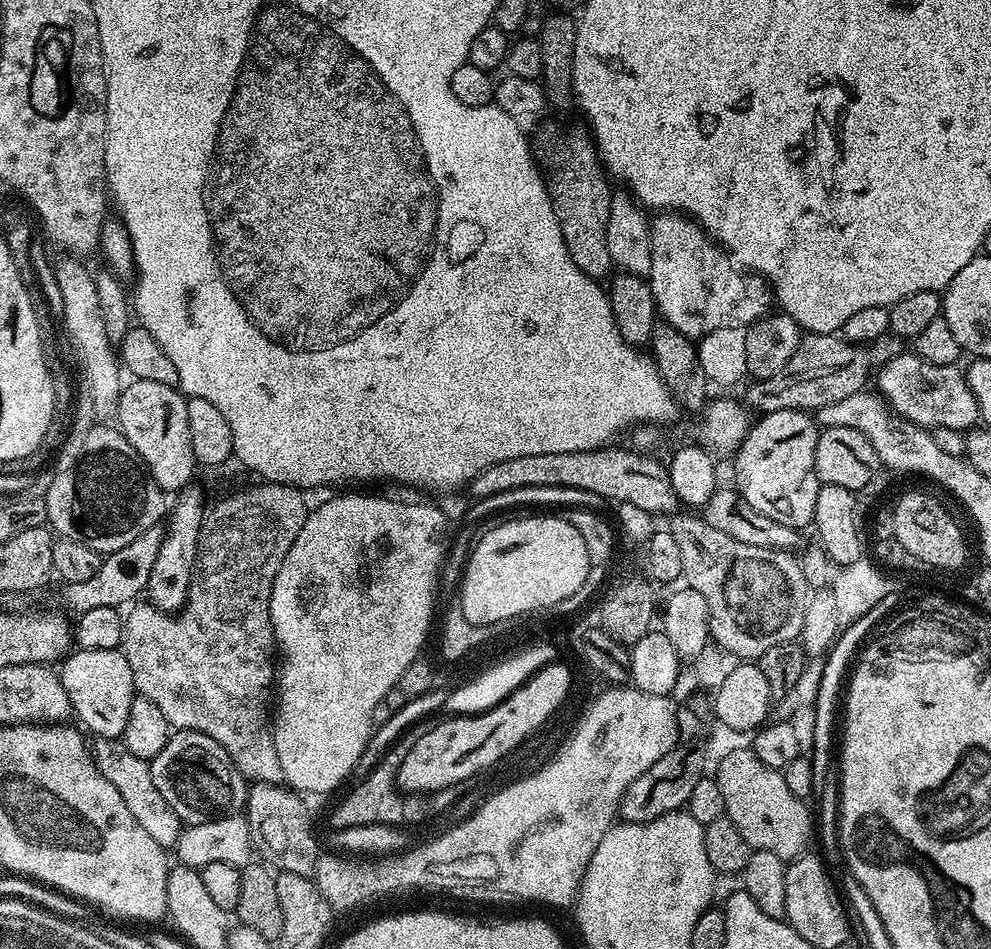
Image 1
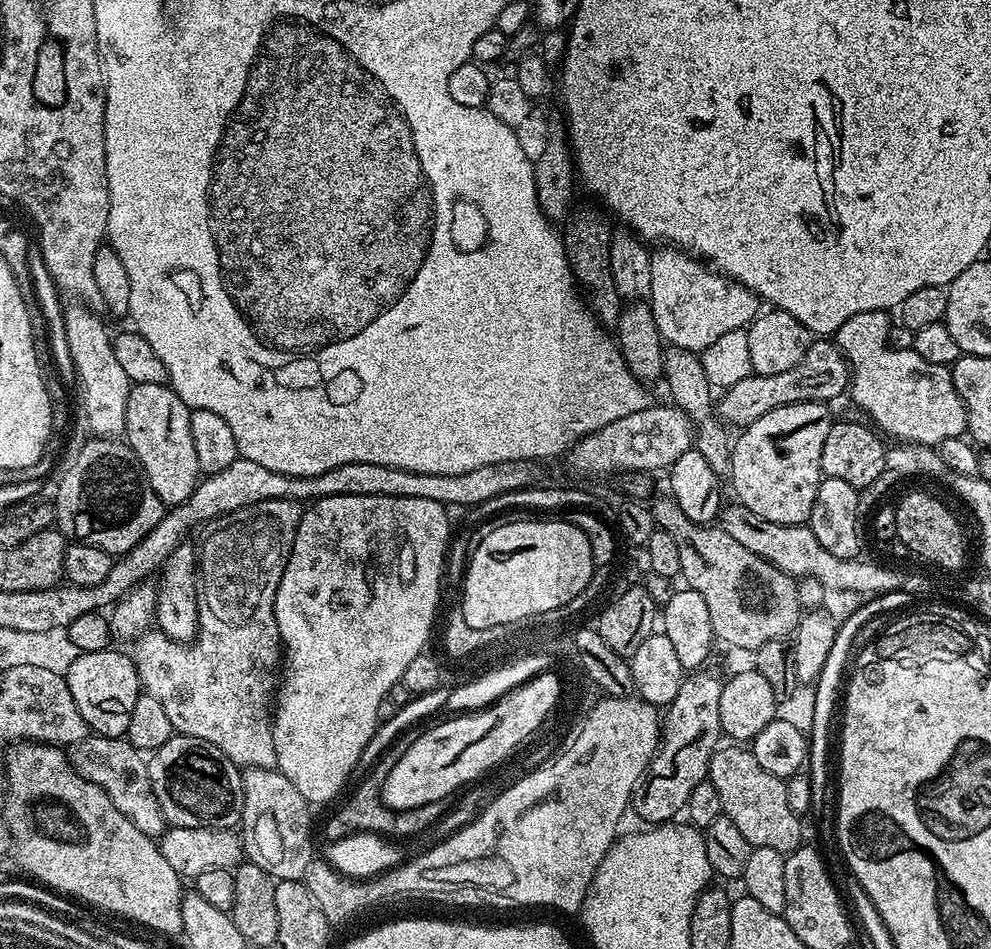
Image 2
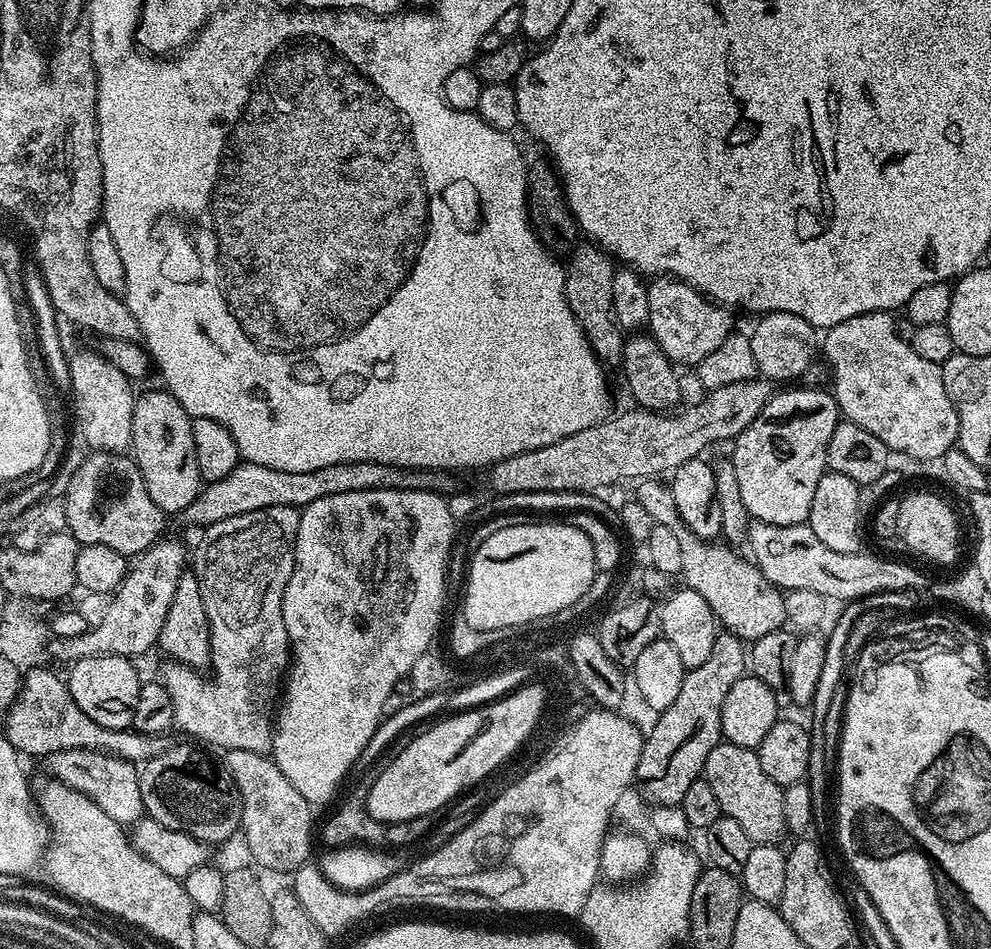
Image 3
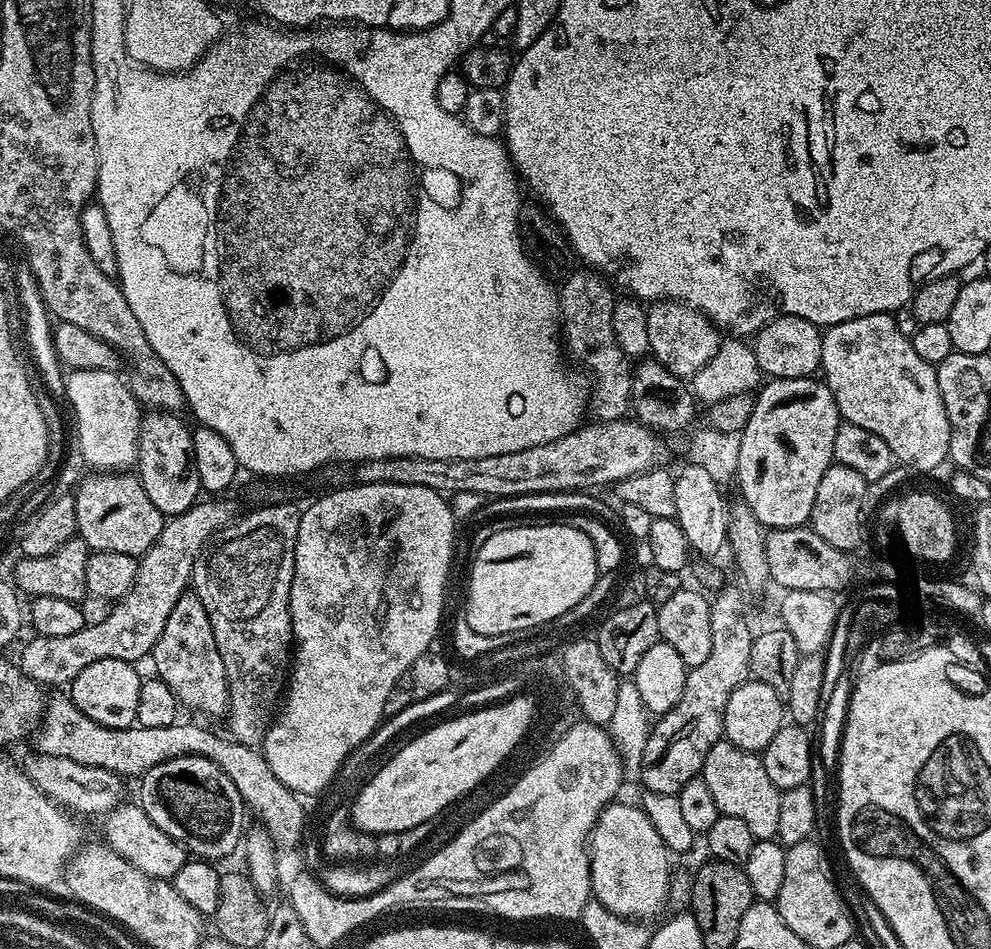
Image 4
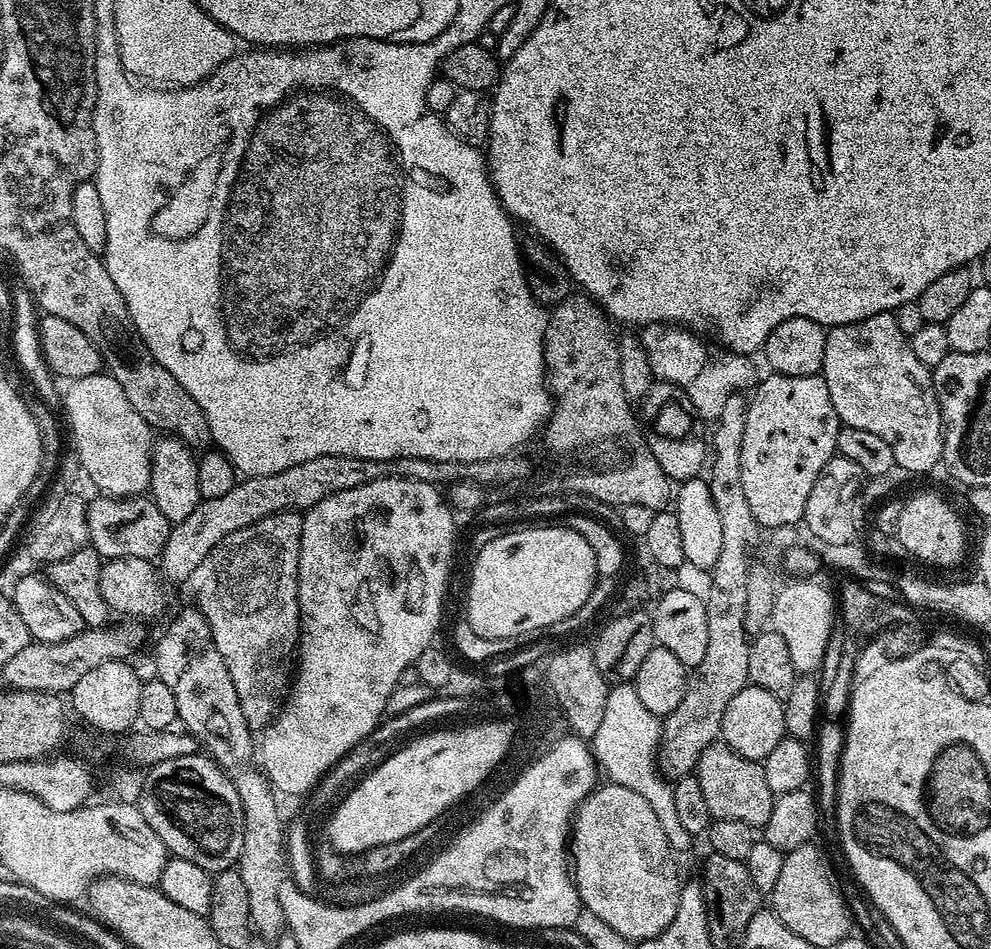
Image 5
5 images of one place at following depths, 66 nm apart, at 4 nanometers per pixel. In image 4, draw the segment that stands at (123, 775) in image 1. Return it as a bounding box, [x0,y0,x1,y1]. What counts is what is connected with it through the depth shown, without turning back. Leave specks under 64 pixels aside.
[22,754,125,816]

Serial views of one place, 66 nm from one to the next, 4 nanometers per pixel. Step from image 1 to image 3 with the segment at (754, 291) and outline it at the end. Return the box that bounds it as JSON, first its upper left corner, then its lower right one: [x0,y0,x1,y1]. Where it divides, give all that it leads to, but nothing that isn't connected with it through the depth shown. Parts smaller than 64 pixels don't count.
[647,278,733,365]

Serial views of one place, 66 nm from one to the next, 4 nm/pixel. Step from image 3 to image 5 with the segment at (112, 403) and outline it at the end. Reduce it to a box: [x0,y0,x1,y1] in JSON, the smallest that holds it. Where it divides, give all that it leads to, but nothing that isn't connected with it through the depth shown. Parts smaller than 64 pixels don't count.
[62,371,154,496]

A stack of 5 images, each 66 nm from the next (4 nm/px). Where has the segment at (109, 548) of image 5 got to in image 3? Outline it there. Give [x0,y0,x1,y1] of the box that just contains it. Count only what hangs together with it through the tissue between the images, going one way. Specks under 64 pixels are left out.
[62,451,166,558]

